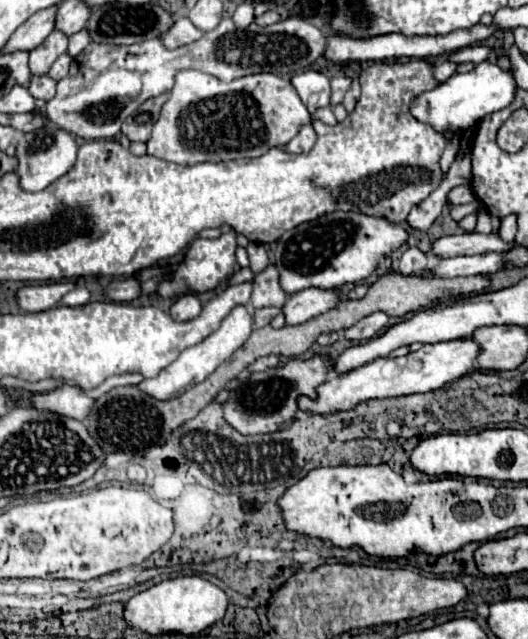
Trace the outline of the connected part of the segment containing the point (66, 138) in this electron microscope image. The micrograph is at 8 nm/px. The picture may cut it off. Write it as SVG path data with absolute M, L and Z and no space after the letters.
M45 126L33 132L27 132L21 136L19 144L17 144L17 158L19 158L19 178L21 178L21 186L27 192L37 192L37 190L45 190L49 184L53 184L57 178L61 178L63 174L67 174L77 160L77 144L73 134L69 134L67 130L55 128L55 126Z

